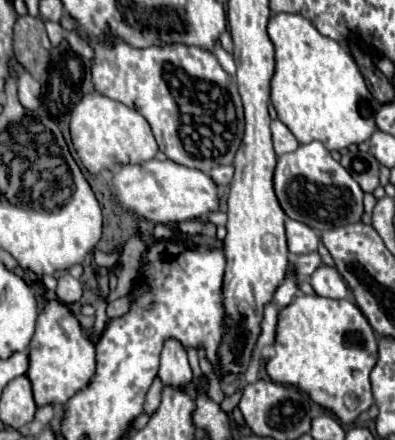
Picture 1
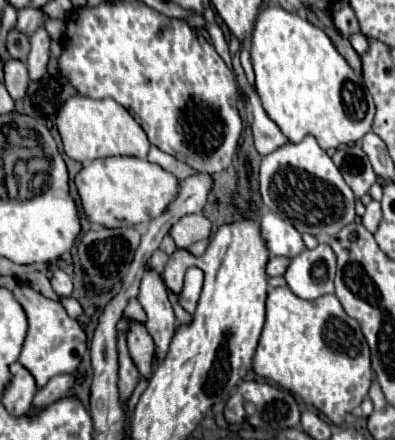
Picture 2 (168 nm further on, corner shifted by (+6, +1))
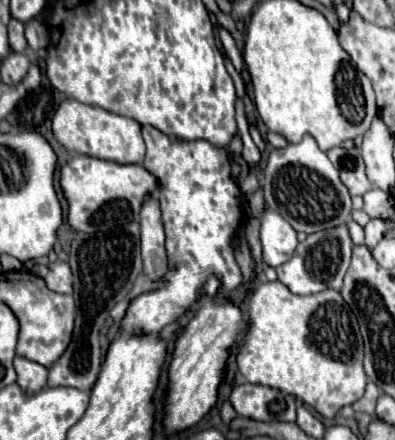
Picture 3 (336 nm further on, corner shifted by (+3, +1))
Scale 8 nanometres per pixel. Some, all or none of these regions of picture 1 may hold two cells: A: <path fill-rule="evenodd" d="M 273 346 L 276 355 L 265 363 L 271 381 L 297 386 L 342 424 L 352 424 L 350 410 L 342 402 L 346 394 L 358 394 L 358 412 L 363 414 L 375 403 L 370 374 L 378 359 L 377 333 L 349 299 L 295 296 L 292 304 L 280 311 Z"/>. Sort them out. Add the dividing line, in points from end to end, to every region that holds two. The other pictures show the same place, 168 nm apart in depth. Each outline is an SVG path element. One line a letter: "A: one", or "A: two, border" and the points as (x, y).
A: one

